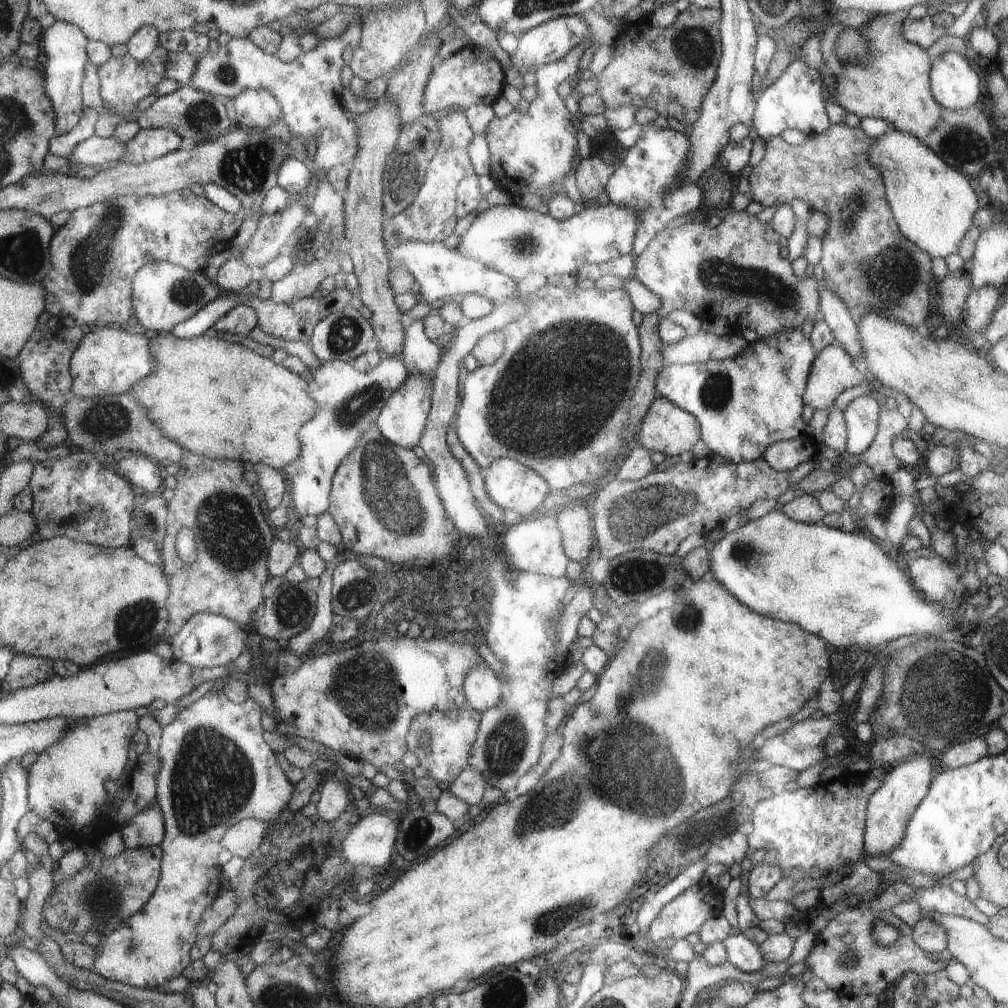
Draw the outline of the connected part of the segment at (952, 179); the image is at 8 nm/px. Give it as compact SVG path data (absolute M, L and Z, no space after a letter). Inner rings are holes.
M895 129L874 138L866 155L869 164L882 176L884 195L899 232L931 258L940 256L944 259L948 254L957 252L961 236L971 226L972 214L983 206L983 202L979 202L978 196L967 183L965 175L947 166L938 154L926 147L917 137Z

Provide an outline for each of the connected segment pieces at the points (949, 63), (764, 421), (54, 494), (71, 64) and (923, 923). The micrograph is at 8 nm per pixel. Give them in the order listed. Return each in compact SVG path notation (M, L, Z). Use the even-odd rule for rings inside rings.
M944 52L930 61L928 87L943 109L963 110L978 104L979 76L967 56Z
M801 328L780 330L748 343L731 358L709 359L686 365L665 364L656 384L658 398L667 397L675 406L694 415L702 428L703 444L712 455L719 454L732 463L749 462L761 457L771 443L792 439L805 432L806 424L801 419L804 404L802 394L816 354Z
M87 450L36 461L35 466L29 486L35 503L31 512L38 520L34 541L66 536L104 547L132 546L137 490L127 477L105 468Z
M61 19L43 33L40 50L46 70L44 87L56 110L57 136L67 134L81 120L85 108L81 98L81 84L85 78L85 64L89 60L86 49L89 41L90 38L79 26Z
M924 914L917 919L917 922L909 930L913 945L921 949L929 956L936 955L946 948L946 934L939 923L933 922L930 917Z

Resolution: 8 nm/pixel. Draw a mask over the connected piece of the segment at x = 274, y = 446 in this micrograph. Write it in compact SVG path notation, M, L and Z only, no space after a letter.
M173 333L151 335L150 351L154 369L149 377L139 381L131 390L140 405L147 409L161 432L180 444L186 451L212 459L261 462L271 468L283 468L299 456L299 428L314 417L318 404L309 396L308 380L275 364L270 357L250 350L241 343L201 335L190 339L177 338Z

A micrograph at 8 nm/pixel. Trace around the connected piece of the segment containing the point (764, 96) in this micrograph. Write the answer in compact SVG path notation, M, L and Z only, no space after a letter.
M791 61L783 72L754 100L752 128L758 137L766 140L777 136L783 129L795 129L810 135L825 130L829 120L825 114L824 86L817 69L802 62Z

